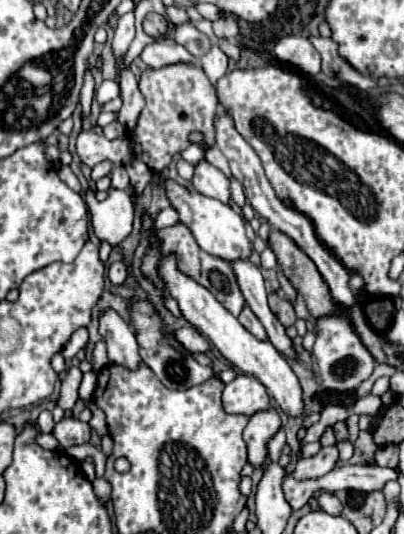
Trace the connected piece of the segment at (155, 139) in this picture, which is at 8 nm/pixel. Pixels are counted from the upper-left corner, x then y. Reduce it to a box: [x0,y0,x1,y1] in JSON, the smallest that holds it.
[131,63,217,171]

